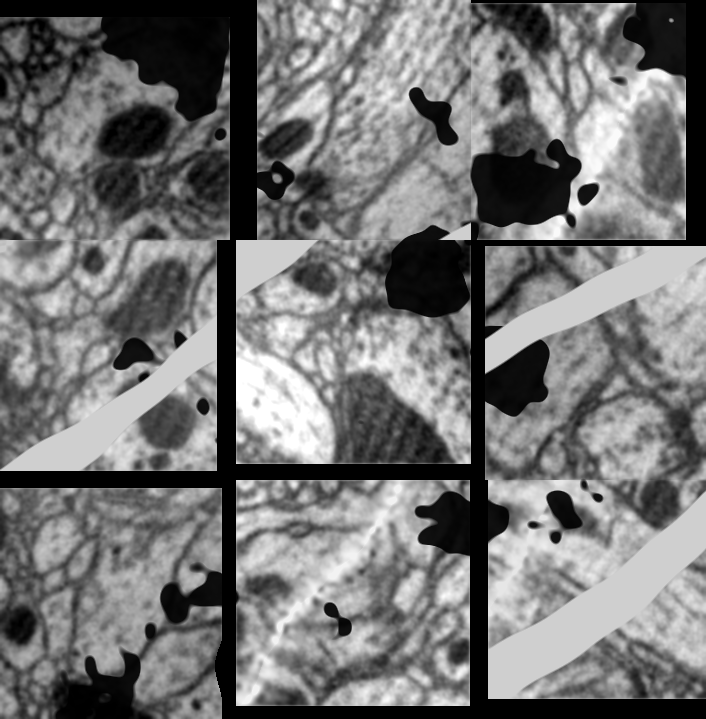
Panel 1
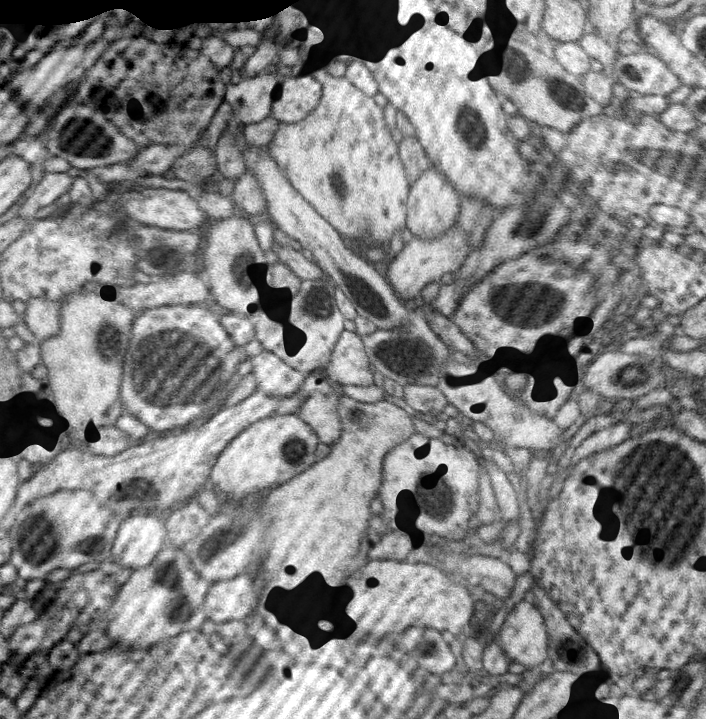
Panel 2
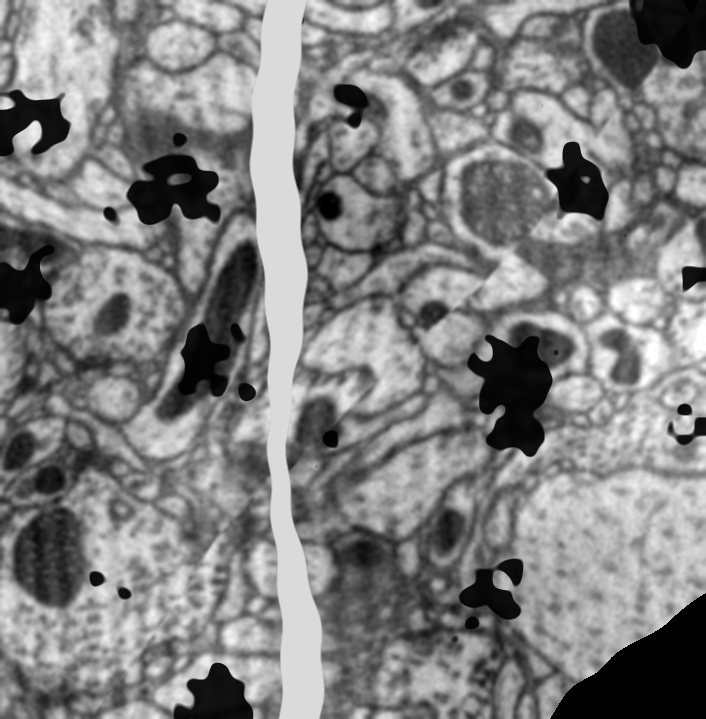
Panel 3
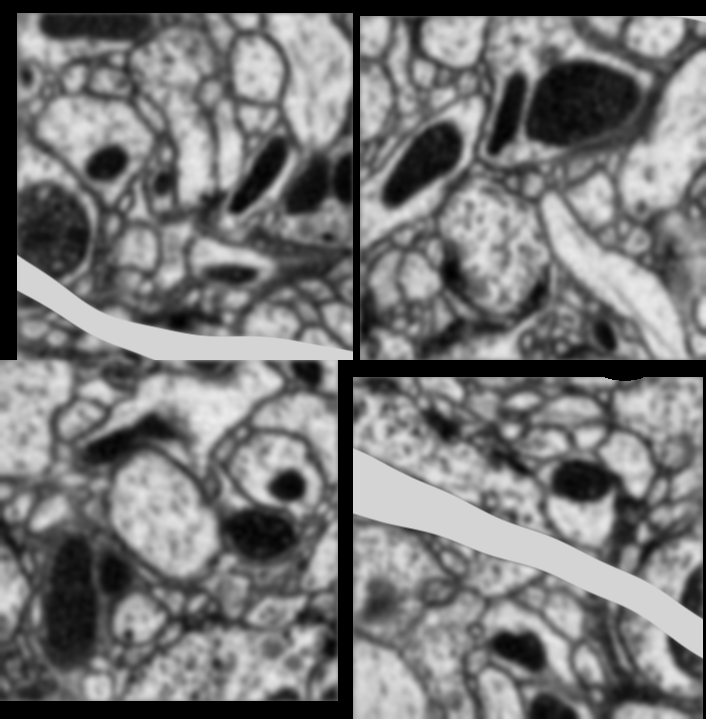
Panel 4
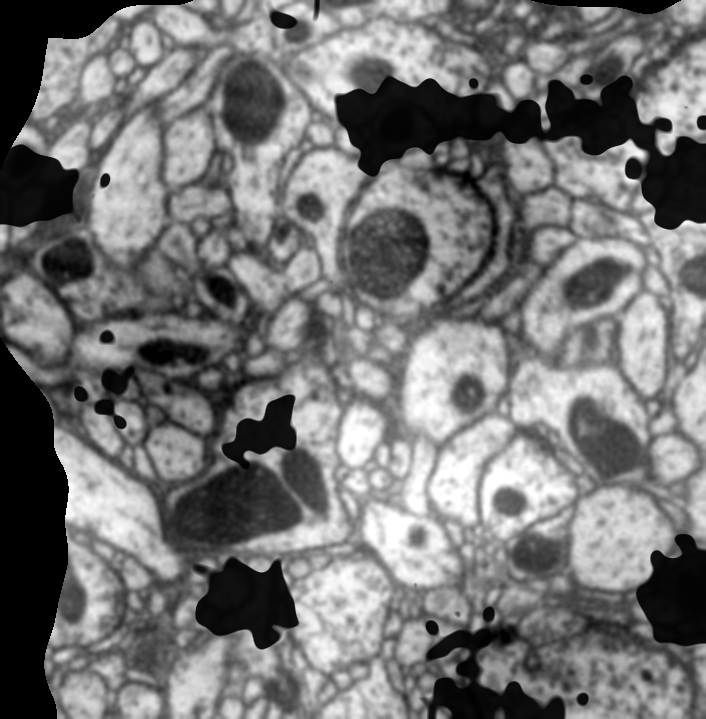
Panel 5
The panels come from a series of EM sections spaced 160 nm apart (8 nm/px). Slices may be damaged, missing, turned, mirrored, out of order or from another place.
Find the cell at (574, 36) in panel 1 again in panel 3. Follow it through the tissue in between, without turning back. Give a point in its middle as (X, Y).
(373, 173)

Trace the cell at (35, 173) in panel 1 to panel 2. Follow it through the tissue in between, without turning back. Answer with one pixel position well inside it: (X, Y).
(159, 95)

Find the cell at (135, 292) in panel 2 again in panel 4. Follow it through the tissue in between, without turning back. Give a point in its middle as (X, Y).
(137, 248)

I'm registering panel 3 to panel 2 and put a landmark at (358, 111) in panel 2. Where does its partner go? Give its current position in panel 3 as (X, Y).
(133, 87)

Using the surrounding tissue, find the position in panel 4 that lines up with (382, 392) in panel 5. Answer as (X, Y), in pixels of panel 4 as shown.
(71, 359)

